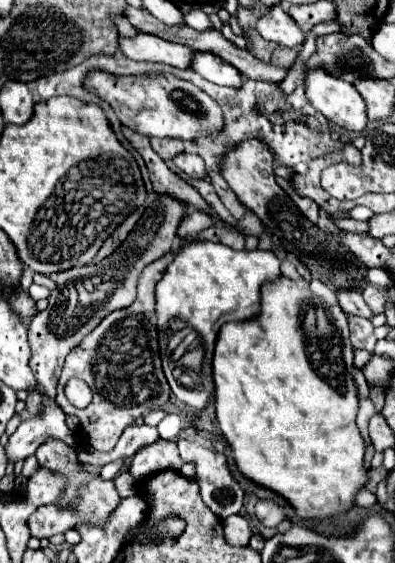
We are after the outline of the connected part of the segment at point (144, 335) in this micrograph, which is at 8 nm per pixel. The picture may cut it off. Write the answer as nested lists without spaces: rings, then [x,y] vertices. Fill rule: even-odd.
[[[174,249],[162,259],[146,265],[138,279],[136,301],[128,309],[120,309],[104,317],[102,323],[66,357],[62,377],[58,381],[56,403],[64,413],[72,413],[80,419],[80,441],[96,451],[112,451],[128,425],[148,411],[160,409],[170,399],[170,387],[158,357],[158,333],[154,317],[154,285],[158,283],[158,277],[162,277],[170,257],[174,257]],[[70,377],[86,381],[92,389],[94,397],[86,409],[70,407],[68,399],[64,397],[64,385]]]

